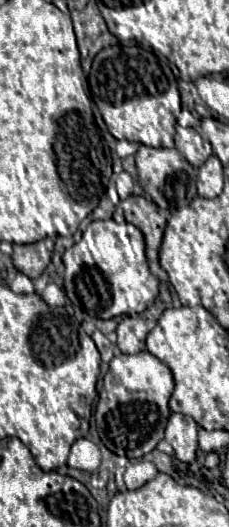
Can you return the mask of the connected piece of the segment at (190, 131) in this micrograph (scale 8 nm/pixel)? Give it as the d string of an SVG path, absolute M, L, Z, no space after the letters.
M178 125L174 141L176 141L176 149L182 153L182 157L194 167L200 167L212 155L210 143L204 141L192 127Z

